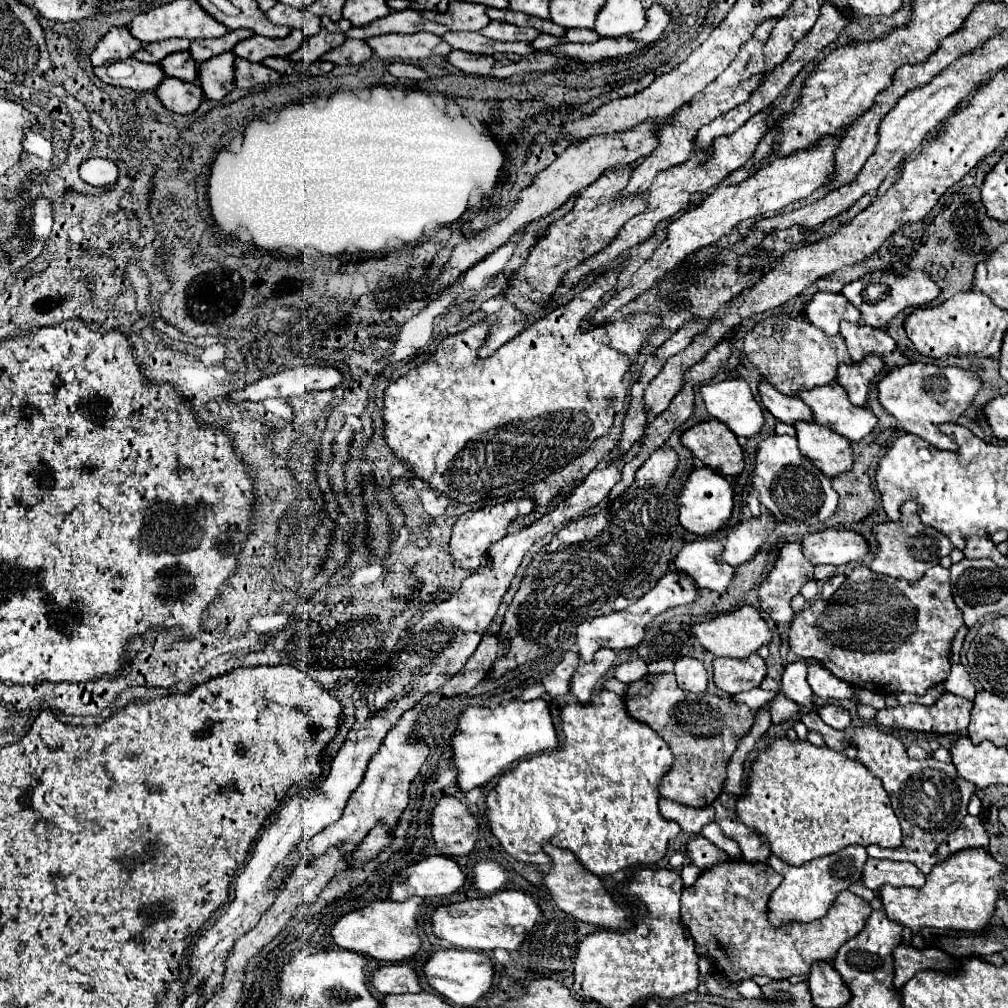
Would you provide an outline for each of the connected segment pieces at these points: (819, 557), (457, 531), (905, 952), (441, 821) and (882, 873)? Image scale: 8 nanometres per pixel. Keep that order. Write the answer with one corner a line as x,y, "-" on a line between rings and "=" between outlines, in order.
825,529
805,535
801,547
803,555
813,565
847,565
851,561
861,561
869,553
865,539
849,529
=
513,499
513,501
507,501
507,503
501,503
501,505
493,505
493,507
483,507
479,511
469,511
469,513
463,513
455,525
453,525
453,531
451,531
451,539
449,539
449,553
451,553
451,559
453,559
453,567
457,569
463,569
463,571
475,571
481,563
481,559
485,557
489,545
493,541
499,541
507,535
507,527
509,523
519,517
519,515
527,515
531,513
535,507
533,499
=
899,945
893,951
893,957
895,957
893,985
897,989
901,989
903,983
907,983
917,971
925,971
925,969
953,971
957,967
957,959
953,959
951,955
945,955
937,947
915,949
911,945
=
443,797
431,815
431,835
439,855
467,855
475,847
479,825
465,803
455,797
=
867,859
861,875
865,887
877,891
881,885
895,887
923,887
925,875
913,863
899,863
887,859

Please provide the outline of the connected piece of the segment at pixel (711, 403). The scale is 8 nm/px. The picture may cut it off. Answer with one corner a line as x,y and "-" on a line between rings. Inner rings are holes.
743,379
701,385
701,399
711,417
727,425
737,437
753,437
763,425
763,411

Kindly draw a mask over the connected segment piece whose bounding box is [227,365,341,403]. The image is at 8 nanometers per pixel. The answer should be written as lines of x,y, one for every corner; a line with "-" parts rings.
301,365
295,369
285,369
273,377
265,377
257,383
247,385
241,391
233,391
227,399
229,403
243,401
263,401
267,397
301,397
311,391
333,389
341,383
341,373
335,367
311,367

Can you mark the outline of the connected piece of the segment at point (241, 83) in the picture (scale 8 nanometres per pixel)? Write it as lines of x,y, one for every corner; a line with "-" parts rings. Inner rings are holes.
239,57
235,59
235,87
253,87
259,83
273,83
277,79
279,73
261,63
251,63

